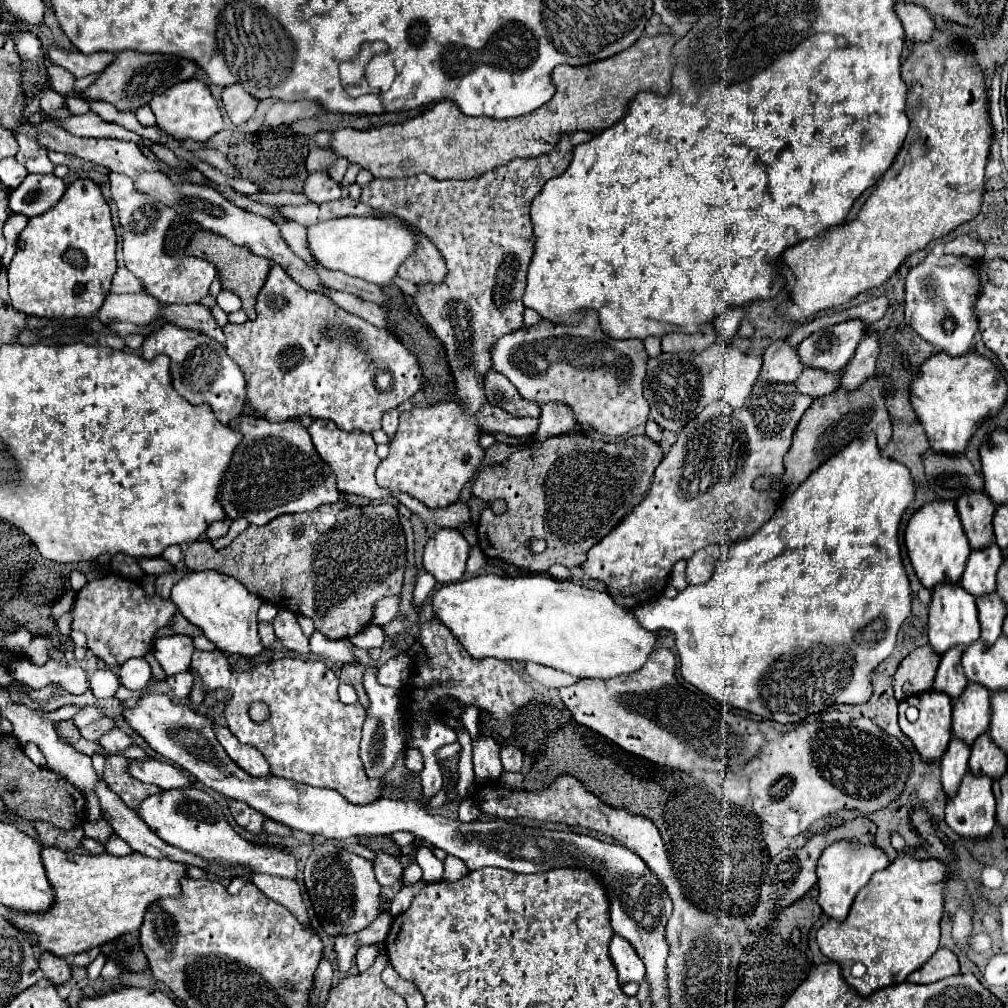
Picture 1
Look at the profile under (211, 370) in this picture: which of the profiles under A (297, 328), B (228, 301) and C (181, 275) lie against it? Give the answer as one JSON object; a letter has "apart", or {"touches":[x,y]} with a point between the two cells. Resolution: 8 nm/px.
{"A":{"touches":[240,371]},"B":"apart","C":"apart"}

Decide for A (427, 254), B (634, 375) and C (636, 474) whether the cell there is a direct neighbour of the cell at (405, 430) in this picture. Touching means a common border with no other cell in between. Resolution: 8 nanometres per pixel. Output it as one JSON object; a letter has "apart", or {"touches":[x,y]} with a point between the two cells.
{"A":{"touches":[438,251]},"B":{"touches":[496,341]},"C":{"touches":[477,472]}}

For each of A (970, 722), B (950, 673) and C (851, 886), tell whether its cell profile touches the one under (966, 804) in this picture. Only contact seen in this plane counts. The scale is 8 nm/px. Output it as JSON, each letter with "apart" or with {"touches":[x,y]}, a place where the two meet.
{"A":"apart","B":"apart","C":"apart"}

